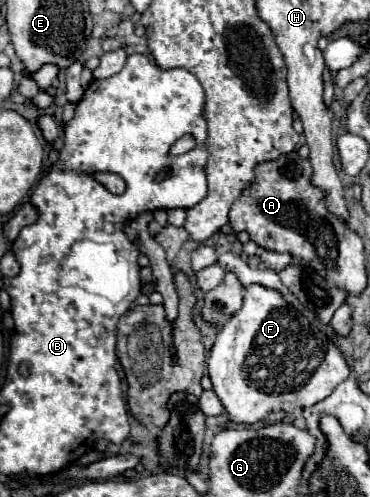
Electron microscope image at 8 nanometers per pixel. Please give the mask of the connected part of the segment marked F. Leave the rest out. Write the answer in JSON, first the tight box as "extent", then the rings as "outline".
{"extent":[208,285,350,425],"outline":[[[250,285],[250,287],[246,287],[246,291],[244,291],[244,305],[242,305],[242,309],[240,309],[238,313],[234,313],[234,315],[228,319],[228,323],[220,329],[220,333],[216,335],[216,343],[214,343],[214,347],[212,347],[212,351],[210,351],[210,357],[208,357],[208,377],[212,379],[212,385],[214,385],[214,391],[216,391],[218,399],[224,403],[226,415],[228,415],[232,421],[236,421],[236,423],[252,425],[252,423],[264,419],[264,417],[266,417],[268,413],[272,413],[272,411],[286,411],[286,413],[290,413],[290,411],[300,409],[300,407],[310,407],[310,405],[314,405],[314,403],[326,399],[326,397],[334,391],[334,387],[336,387],[338,383],[342,383],[342,381],[350,375],[350,367],[348,367],[348,363],[346,363],[342,351],[338,349],[338,345],[336,345],[318,325],[310,323],[306,317],[304,317],[304,323],[300,323],[300,321],[298,321],[298,317],[300,317],[298,311],[286,311],[286,309],[288,309],[288,301],[284,299],[284,295],[282,295],[280,291],[268,289],[268,287],[264,287],[264,285]]]}

